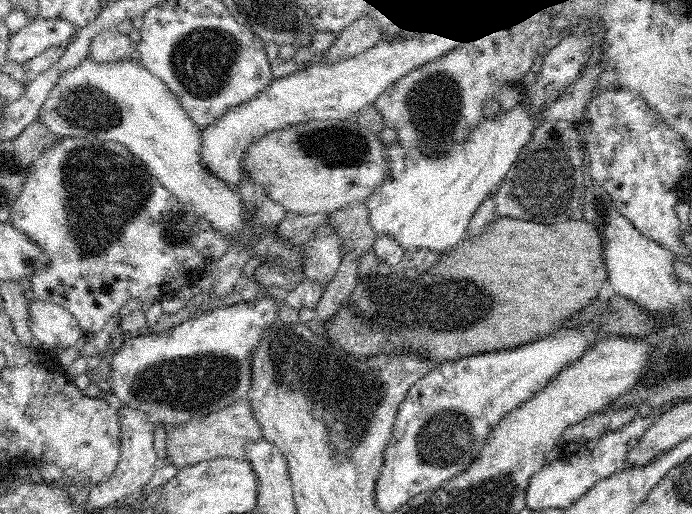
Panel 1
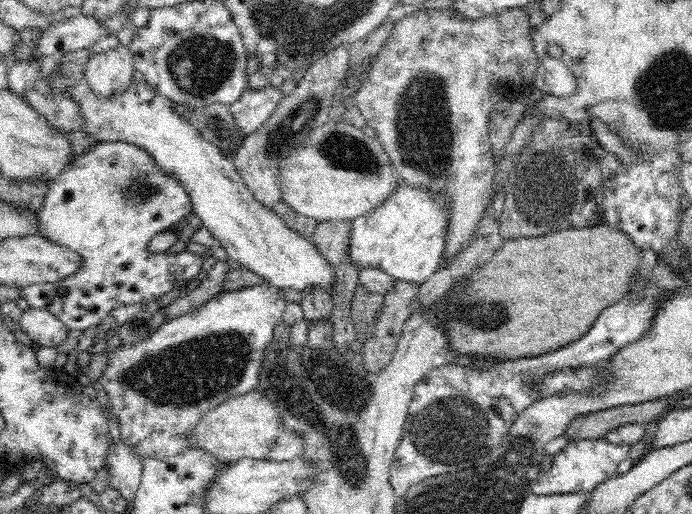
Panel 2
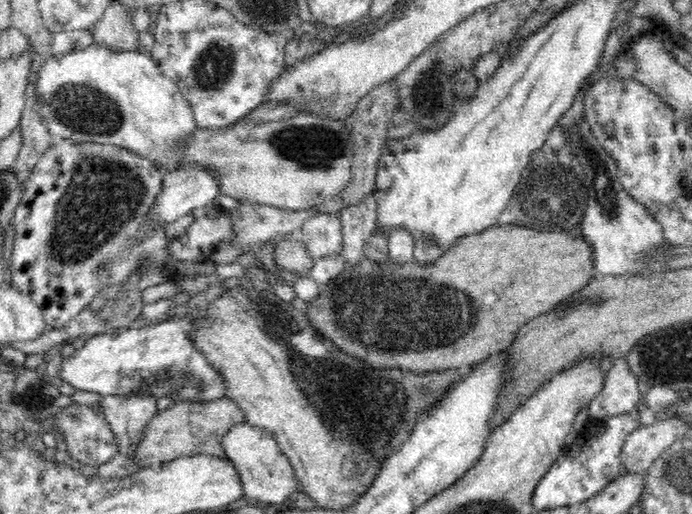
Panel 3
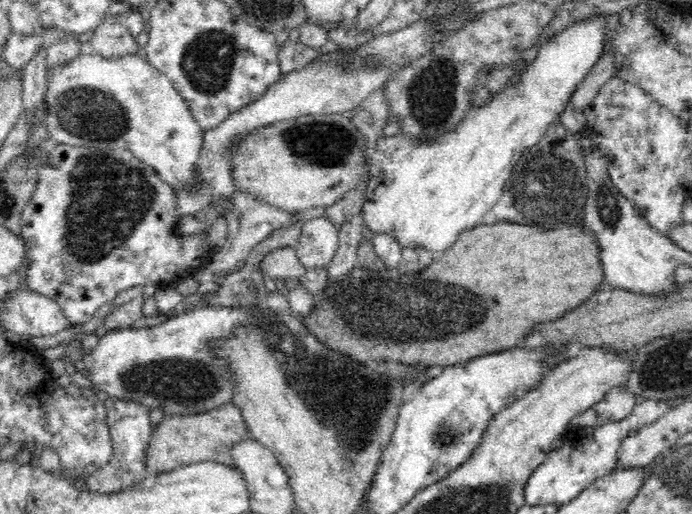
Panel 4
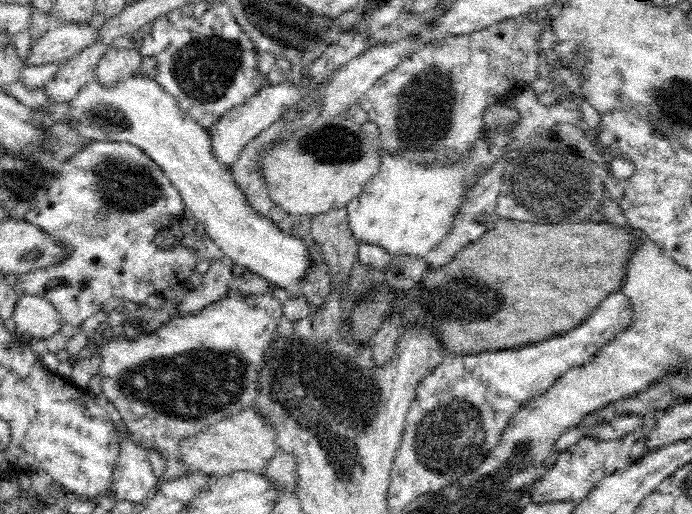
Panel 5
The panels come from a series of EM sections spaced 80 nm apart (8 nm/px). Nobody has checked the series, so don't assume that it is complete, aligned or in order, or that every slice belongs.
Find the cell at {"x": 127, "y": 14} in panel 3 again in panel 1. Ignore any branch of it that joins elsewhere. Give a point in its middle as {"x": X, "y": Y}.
{"x": 109, "y": 45}

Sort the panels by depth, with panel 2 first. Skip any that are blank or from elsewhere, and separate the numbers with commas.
2, 5, 1, 4, 3

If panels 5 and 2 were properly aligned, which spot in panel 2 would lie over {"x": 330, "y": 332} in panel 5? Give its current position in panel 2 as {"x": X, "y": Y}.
{"x": 328, "y": 329}

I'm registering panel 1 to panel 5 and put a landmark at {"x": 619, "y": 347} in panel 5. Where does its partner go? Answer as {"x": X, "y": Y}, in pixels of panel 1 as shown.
{"x": 617, "y": 347}

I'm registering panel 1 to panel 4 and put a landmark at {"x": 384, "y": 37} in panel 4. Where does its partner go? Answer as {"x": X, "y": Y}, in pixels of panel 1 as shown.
{"x": 382, "y": 48}

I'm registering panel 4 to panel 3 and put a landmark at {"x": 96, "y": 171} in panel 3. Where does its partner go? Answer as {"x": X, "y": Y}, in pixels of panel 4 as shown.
{"x": 96, "y": 178}

